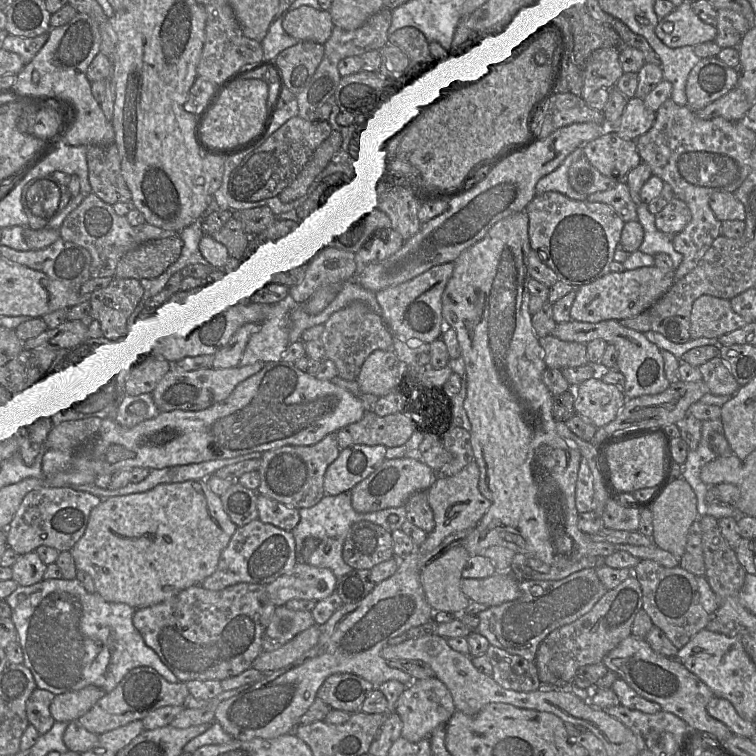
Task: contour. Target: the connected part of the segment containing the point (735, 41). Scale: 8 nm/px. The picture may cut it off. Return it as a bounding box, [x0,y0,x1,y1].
[714,10,750,48]

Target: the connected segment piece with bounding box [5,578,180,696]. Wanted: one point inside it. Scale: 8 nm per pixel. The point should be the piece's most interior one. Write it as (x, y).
(70, 638)

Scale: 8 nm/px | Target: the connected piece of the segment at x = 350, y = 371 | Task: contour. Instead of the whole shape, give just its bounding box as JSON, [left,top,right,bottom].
[320,302,394,381]

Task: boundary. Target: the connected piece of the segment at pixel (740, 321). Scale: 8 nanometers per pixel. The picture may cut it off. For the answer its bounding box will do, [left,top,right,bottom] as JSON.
[690,295,750,338]

